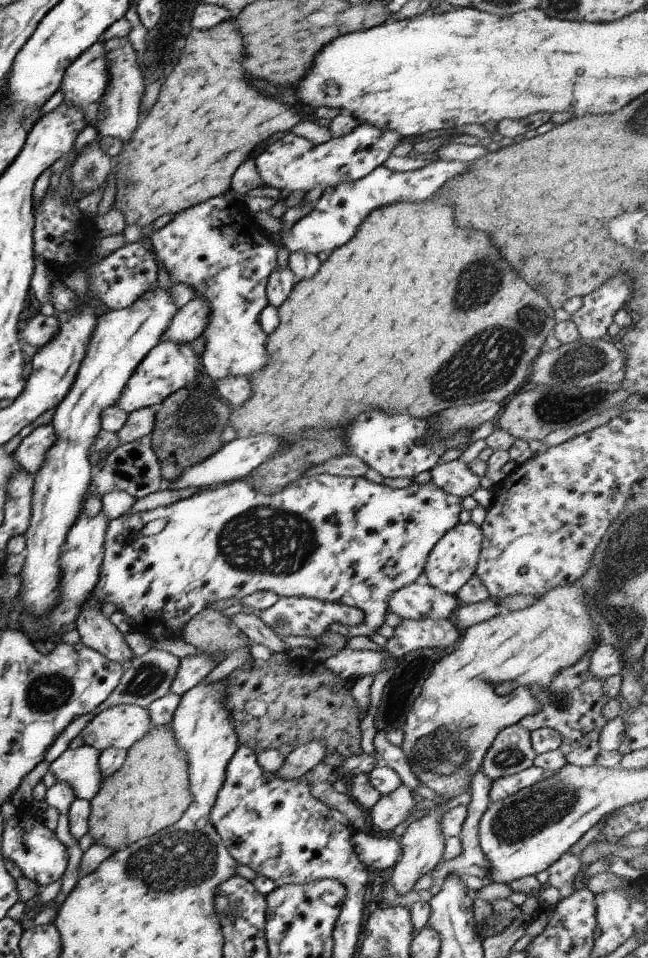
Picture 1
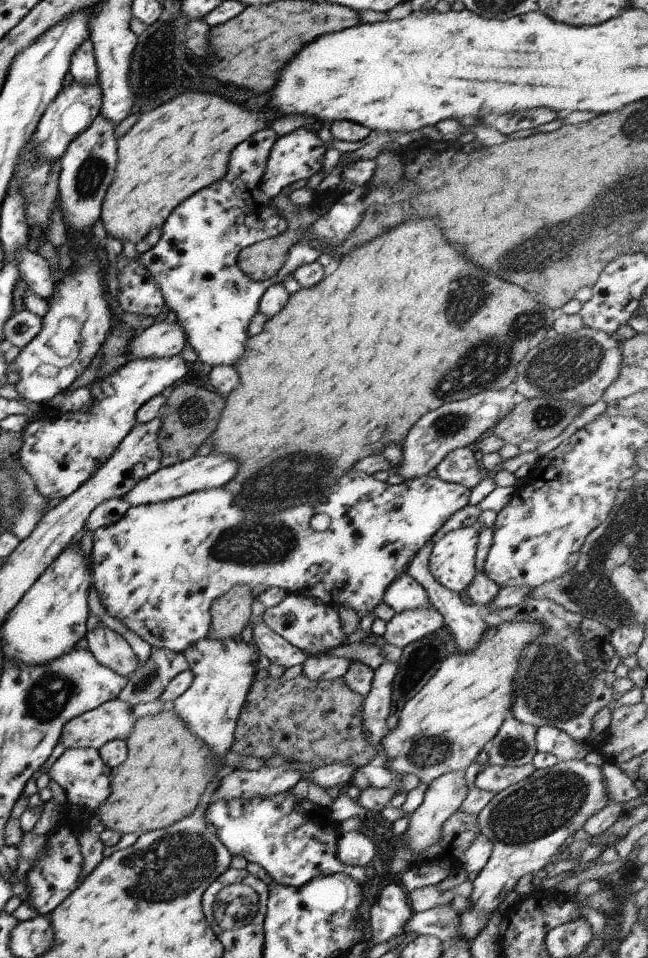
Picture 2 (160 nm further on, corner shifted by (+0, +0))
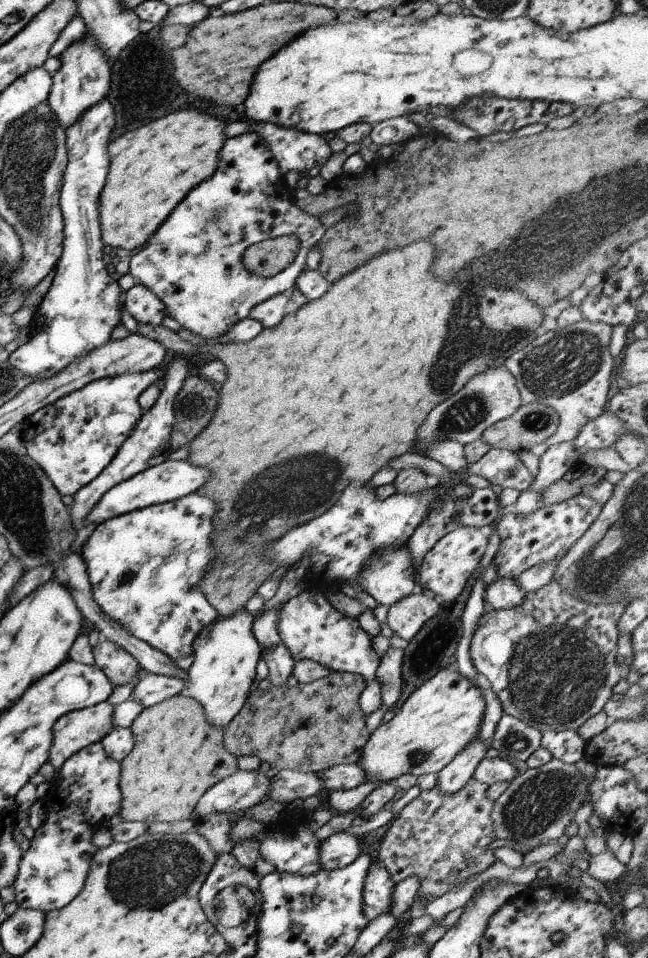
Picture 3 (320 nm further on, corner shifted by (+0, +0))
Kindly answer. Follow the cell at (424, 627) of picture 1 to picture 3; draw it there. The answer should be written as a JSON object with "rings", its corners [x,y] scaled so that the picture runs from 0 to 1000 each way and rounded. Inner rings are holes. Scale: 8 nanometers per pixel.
{"rings":[[[640,617],[599,633],[597,653],[606,662],[631,668],[677,635],[679,627],[660,619]]]}

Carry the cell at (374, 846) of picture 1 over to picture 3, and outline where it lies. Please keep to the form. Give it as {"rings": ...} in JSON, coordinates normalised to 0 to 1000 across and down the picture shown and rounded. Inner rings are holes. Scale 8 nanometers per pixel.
{"rings":[[[523,867],[491,881],[494,904],[503,909],[529,906],[556,890],[556,875]]]}

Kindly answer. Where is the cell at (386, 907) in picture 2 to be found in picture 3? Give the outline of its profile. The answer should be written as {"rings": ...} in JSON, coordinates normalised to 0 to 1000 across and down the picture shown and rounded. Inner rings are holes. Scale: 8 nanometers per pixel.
{"rings":[[[585,898],[576,899],[568,904],[557,930],[559,950],[566,960],[599,953],[606,926],[597,907]]]}

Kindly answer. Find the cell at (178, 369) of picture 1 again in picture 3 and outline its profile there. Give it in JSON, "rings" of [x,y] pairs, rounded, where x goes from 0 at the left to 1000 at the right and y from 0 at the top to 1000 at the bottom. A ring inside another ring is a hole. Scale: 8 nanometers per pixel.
{"rings":[[[239,385],[150,396],[69,423],[69,438],[63,426],[32,441],[40,473],[93,517],[114,517],[167,485],[221,431],[211,414],[245,394]]]}

